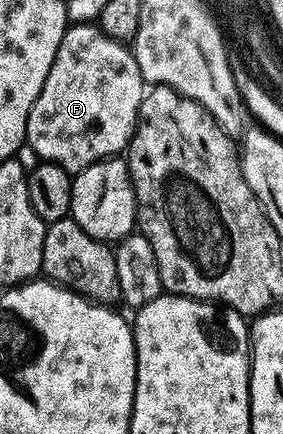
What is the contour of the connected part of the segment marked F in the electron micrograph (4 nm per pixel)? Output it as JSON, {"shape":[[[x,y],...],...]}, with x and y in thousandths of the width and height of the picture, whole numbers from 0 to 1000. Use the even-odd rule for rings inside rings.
{"shape":[[[254,55],[205,101],[205,129],[177,147],[177,175],[134,212],[134,230],[106,249],[92,286],[95,334],[131,355],[131,366],[205,378],[258,406],[286,401],[318,378],[364,364],[424,359],[452,343],[495,267],[495,242],[516,214],[516,191],[488,157],[488,138],[435,97],[410,97],[353,71],[339,55]]]}

